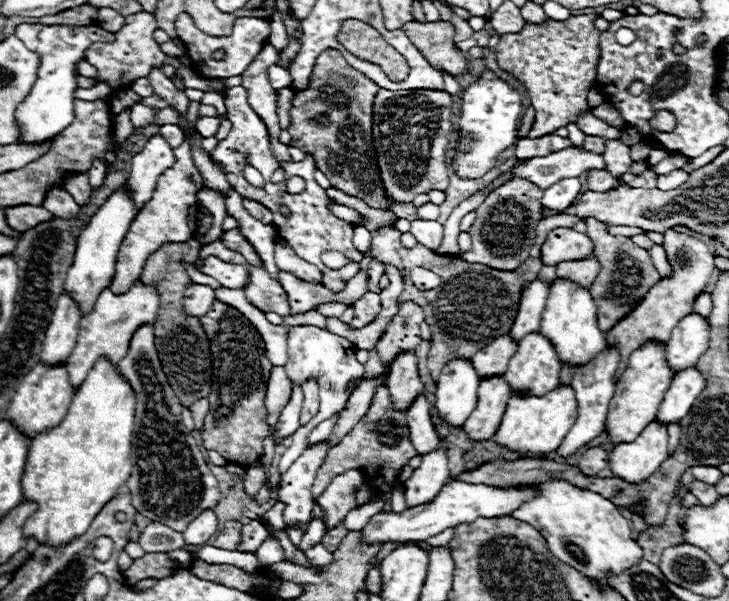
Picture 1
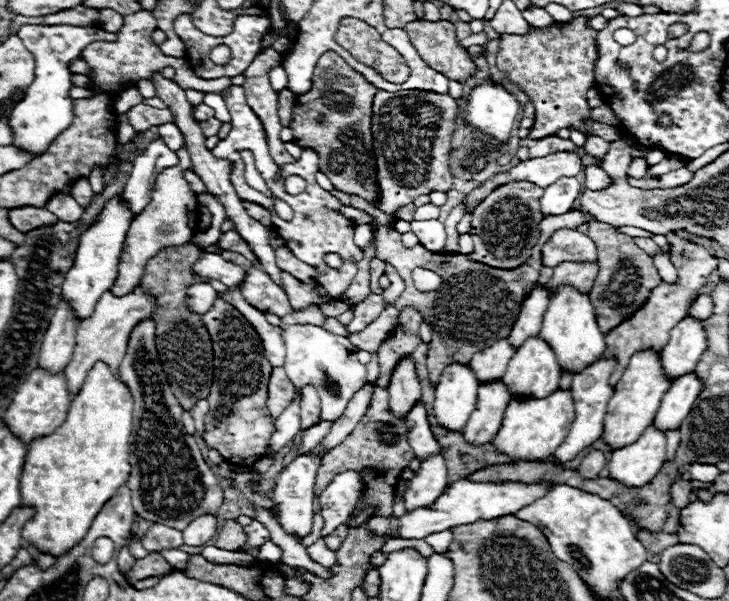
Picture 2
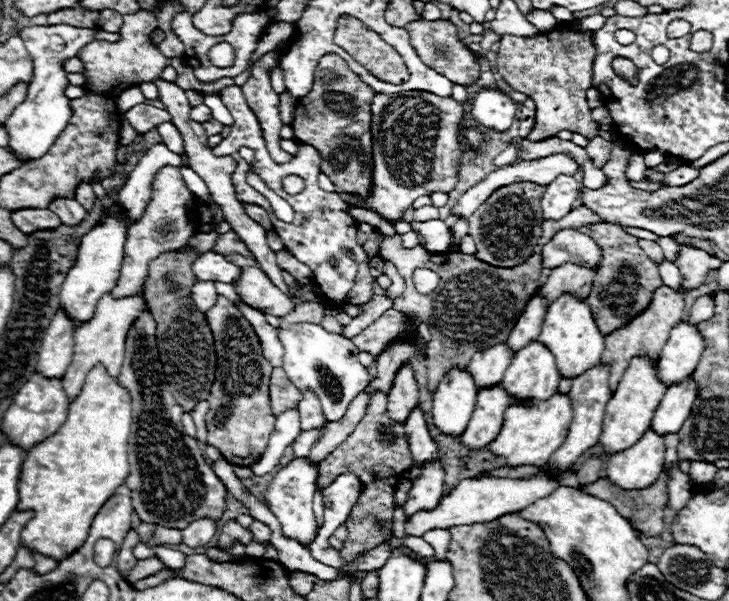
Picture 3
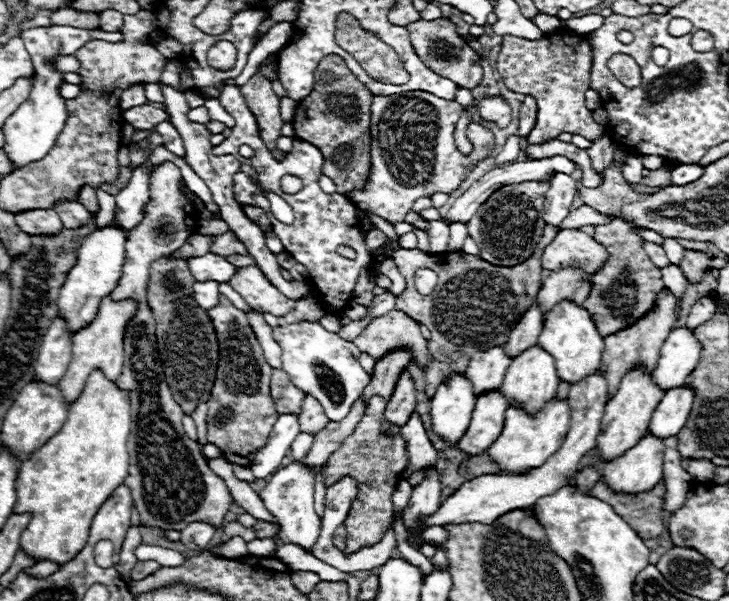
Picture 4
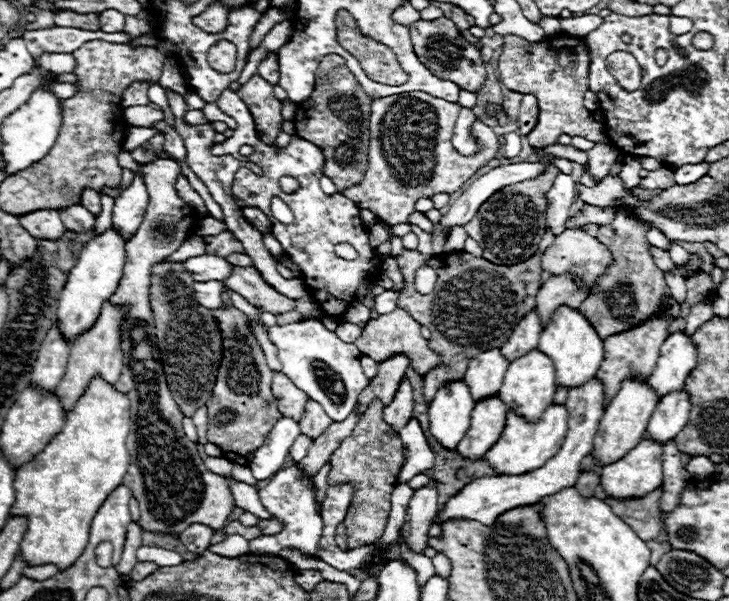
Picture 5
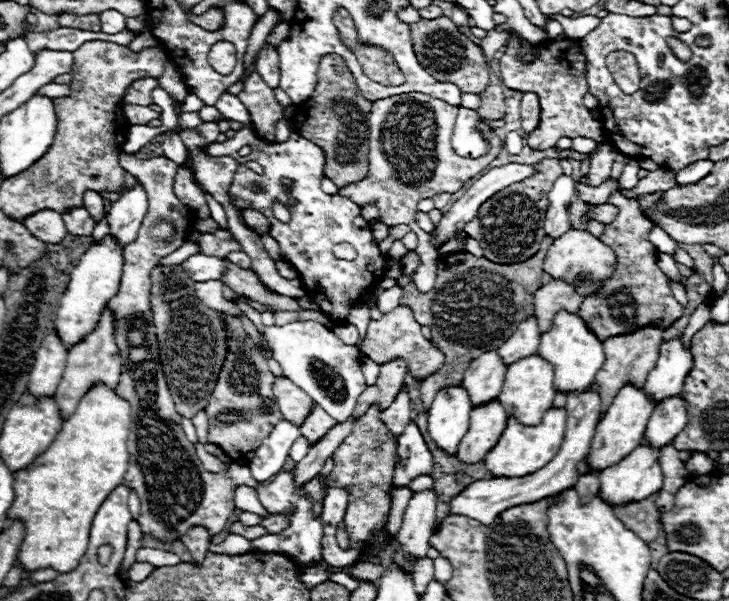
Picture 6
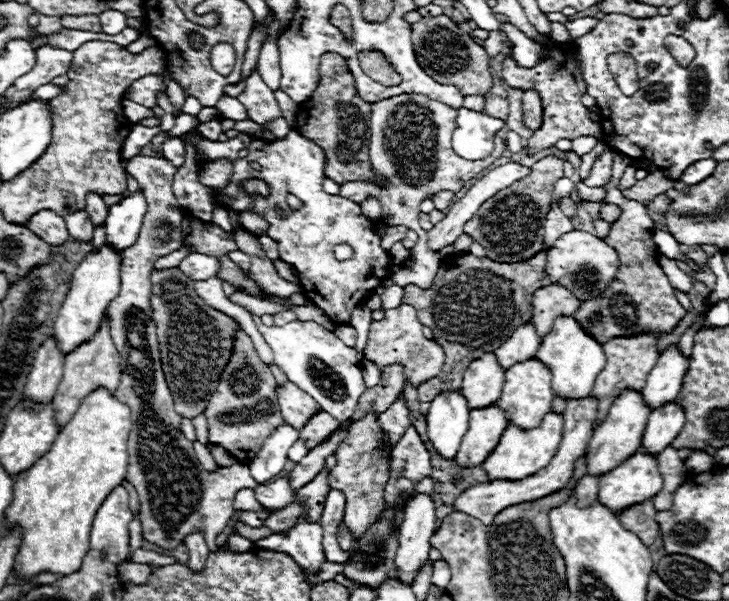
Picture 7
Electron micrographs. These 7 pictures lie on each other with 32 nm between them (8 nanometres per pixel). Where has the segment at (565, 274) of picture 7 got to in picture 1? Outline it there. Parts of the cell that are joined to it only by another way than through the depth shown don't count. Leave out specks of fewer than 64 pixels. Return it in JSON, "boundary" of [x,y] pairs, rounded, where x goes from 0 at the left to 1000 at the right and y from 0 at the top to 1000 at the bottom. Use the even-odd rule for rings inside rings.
{"boundary":[[[763,379],[752,386],[749,403],[741,413],[743,436],[749,443],[763,443],[779,429],[804,429],[815,416],[812,399],[785,379]]]}

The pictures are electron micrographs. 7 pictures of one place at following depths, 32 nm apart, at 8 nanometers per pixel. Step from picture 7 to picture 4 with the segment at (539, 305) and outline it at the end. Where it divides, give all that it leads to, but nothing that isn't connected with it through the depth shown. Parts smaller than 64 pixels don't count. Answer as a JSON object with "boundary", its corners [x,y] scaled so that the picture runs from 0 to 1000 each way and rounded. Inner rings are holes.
{"boundary":[[[779,443],[765,453],[754,453],[754,459],[746,466],[746,473],[738,486],[738,499],[741,499],[746,526],[752,522],[752,512],[757,512],[771,496],[782,496],[782,499],[798,506],[807,496],[809,479],[812,479],[812,473],[801,449],[790,449],[790,446]]]}

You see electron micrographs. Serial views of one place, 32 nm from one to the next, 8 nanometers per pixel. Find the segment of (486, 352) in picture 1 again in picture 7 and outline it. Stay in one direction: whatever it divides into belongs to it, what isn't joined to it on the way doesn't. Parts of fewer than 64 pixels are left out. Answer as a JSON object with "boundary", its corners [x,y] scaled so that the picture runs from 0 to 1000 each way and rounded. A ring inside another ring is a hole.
{"boundary":[[[669,586],[661,596],[645,602],[634,636],[634,649],[636,659],[642,662],[645,682],[683,669],[689,639],[691,639],[691,616],[683,606],[678,586]]]}

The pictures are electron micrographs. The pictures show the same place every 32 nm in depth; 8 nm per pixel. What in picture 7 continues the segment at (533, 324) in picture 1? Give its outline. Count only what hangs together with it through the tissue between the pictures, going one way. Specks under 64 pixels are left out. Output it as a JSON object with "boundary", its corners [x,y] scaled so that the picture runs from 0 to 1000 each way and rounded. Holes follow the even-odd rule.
{"boundary":[[[727,536],[716,539],[683,582],[680,582],[680,592],[683,592],[683,602],[689,606],[691,616],[697,616],[697,609],[708,606],[708,602],[716,602],[719,596],[730,596],[735,589],[741,576],[741,562],[735,556],[735,546]]]}

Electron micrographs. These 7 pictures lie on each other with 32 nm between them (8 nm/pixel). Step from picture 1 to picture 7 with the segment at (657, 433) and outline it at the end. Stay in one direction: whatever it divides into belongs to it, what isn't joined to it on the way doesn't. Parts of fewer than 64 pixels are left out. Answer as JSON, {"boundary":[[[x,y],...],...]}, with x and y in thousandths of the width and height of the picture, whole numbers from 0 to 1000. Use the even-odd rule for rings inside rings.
{"boundary":[[[875,745],[861,765],[856,765],[850,775],[829,785],[823,792],[823,822],[820,832],[829,835],[840,852],[853,849],[856,842],[883,835],[894,825],[900,825],[908,815],[908,789],[903,782],[903,765],[900,755],[886,752],[883,745]]]}

